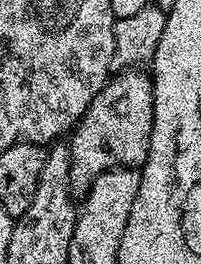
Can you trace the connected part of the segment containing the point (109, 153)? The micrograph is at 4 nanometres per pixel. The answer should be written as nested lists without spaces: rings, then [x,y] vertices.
[[[126,69],[107,79],[90,108],[73,128],[68,146],[70,190],[75,196],[85,196],[100,173],[117,167],[138,169],[145,163],[148,145],[152,141],[154,84],[151,76],[144,72],[142,69]]]

